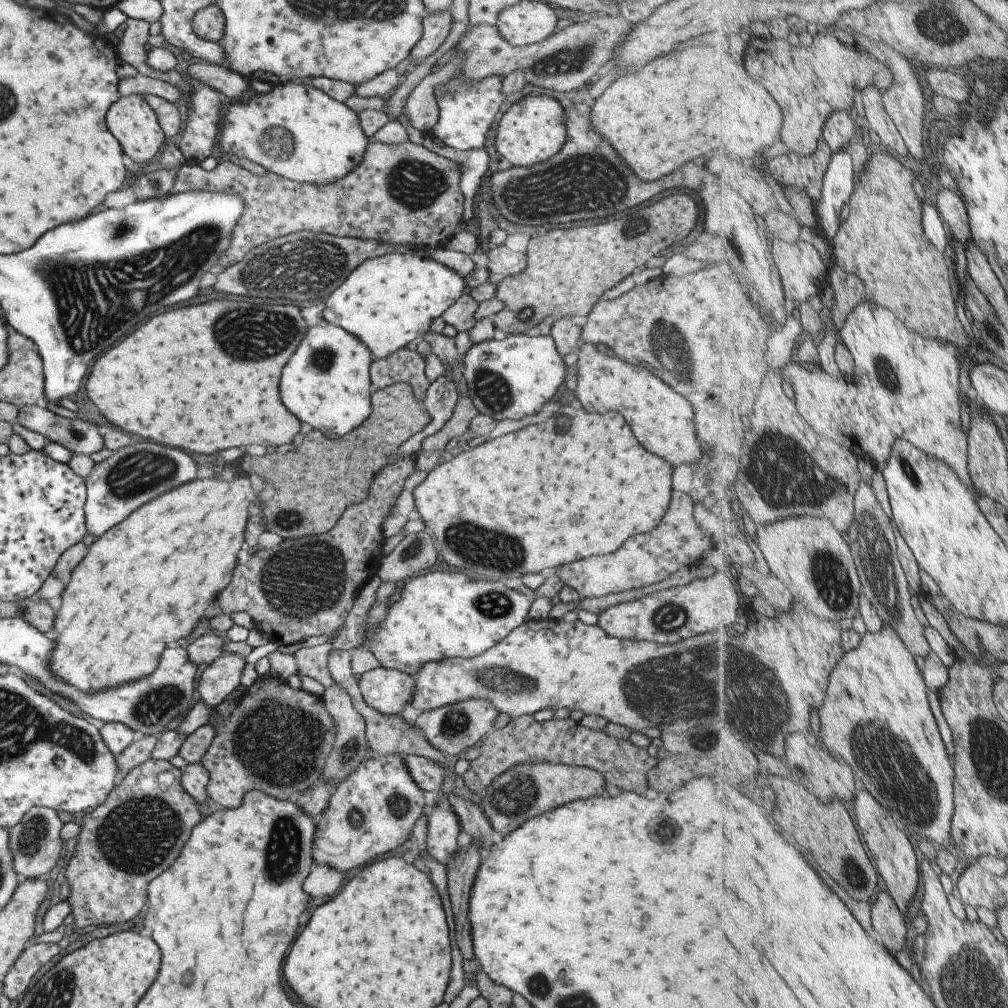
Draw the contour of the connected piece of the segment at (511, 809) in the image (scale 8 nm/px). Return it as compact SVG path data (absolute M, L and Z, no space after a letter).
M529 763L514 766L495 779L484 790L482 803L478 806L491 828L506 836L514 832L514 828L520 828L528 820L532 820L534 814L550 812L572 800L604 795L605 790L605 779L597 771L568 764Z

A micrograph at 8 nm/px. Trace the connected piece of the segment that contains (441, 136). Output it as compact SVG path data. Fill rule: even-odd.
M456 75L448 82L435 87L434 99L438 105L438 122L428 131L446 146L457 150L480 150L485 148L486 138L494 118L507 96L502 92L503 77L489 75L469 81L464 75Z

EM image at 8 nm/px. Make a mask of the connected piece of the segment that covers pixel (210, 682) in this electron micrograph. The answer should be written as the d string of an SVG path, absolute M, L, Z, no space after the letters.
M226 654L213 661L200 676L198 692L208 707L221 704L241 684L247 660L241 655Z

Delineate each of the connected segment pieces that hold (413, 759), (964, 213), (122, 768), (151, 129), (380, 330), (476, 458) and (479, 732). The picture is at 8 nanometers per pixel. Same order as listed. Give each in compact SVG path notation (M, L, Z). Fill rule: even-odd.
M404 755L403 760L410 772L411 778L419 785L424 794L436 797L444 782L444 768L442 765L417 755Z
M941 187L937 195L938 209L952 231L955 239L962 245L964 251L971 241L970 218L966 202L952 190Z
M139 735L119 756L115 756L118 782L121 782L134 768L151 759L150 754L156 745L153 735Z
M134 94L119 98L118 101L110 106L110 110L106 114L106 124L108 124L112 135L120 142L123 152L134 163L144 163L147 167L155 164L158 155L162 151L165 137L159 126L156 114L148 105L145 97Z
M389 253L358 266L346 278L344 284L328 296L323 318L360 340L370 350L373 359L384 359L405 348L409 342L422 340L429 332L432 322L442 317L442 314L458 301L464 293L465 285L465 280L456 272L433 259L412 254Z
M580 412L568 424L562 424L562 420L558 420L558 416L550 416L542 424L528 426L528 430L522 428L522 430L506 434L502 438L484 442L476 448L465 447L460 450L460 454L447 457L444 464L436 466L424 478L424 482L420 482L413 489L416 508L426 525L426 532L432 536L437 552L444 556L444 560L448 564L470 570L470 572L490 578L490 580L506 580L506 578L520 578L528 572L542 572L546 568L556 568L556 566L562 566L562 564L568 564L574 560L582 560L588 556L610 554L610 552L618 550L628 536L654 530L662 522L664 514L668 510L668 504L670 504L672 466L666 460L662 460L660 456L646 452L646 448L642 448L642 444L638 444L638 438L632 434L632 428L628 426L628 422L622 418L620 412L604 412L604 414Z
M467 699L422 712L414 726L419 727L429 742L444 754L463 756L482 736L493 730L499 711L489 699Z

